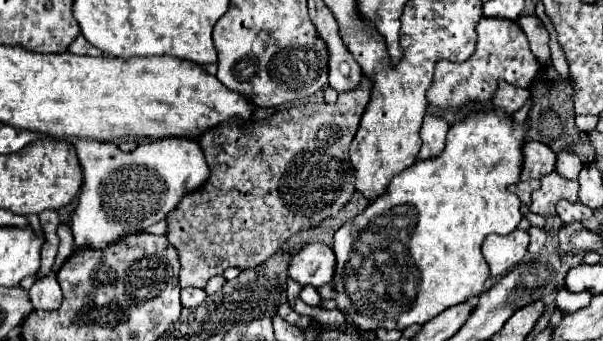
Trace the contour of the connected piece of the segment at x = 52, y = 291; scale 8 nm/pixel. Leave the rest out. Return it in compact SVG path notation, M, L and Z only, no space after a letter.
M52 271L44 279L36 281L32 285L32 289L28 291L28 295L30 295L34 309L46 309L46 311L58 309L62 303L62 291L60 291L60 285L56 281L56 273Z

